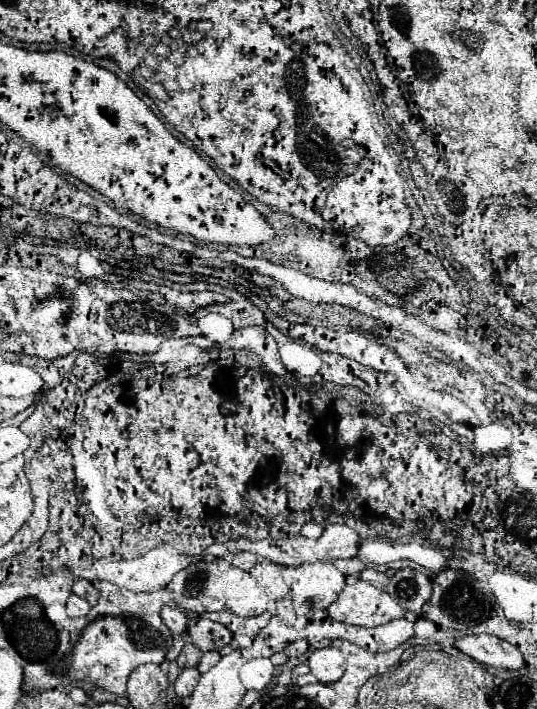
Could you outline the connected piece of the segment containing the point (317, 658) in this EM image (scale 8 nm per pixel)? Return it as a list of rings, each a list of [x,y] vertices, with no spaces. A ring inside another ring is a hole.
[[[322,647],[308,655],[310,673],[322,683],[334,683],[344,673],[344,655],[336,647]]]

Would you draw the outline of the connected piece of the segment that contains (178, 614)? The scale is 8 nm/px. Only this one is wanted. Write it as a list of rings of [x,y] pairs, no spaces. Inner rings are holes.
[[[164,605],[160,609],[160,617],[162,623],[172,631],[172,633],[180,633],[184,635],[184,623],[186,623],[186,613],[174,605]]]

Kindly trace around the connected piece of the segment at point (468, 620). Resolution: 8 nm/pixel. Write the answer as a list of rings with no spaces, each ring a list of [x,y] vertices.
[[[444,567],[434,577],[432,595],[420,609],[420,617],[434,621],[440,627],[458,629],[458,631],[472,629],[476,625],[480,625],[482,621],[486,621],[490,615],[492,615],[492,603],[486,599],[486,595],[482,591],[478,591],[476,579],[470,573],[466,573],[462,569],[454,569],[454,567]]]

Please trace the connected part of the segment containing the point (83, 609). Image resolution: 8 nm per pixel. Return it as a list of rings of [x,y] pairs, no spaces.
[[[70,595],[68,603],[66,603],[66,609],[68,609],[68,615],[70,617],[84,617],[88,611],[90,611],[90,603],[78,595]]]

